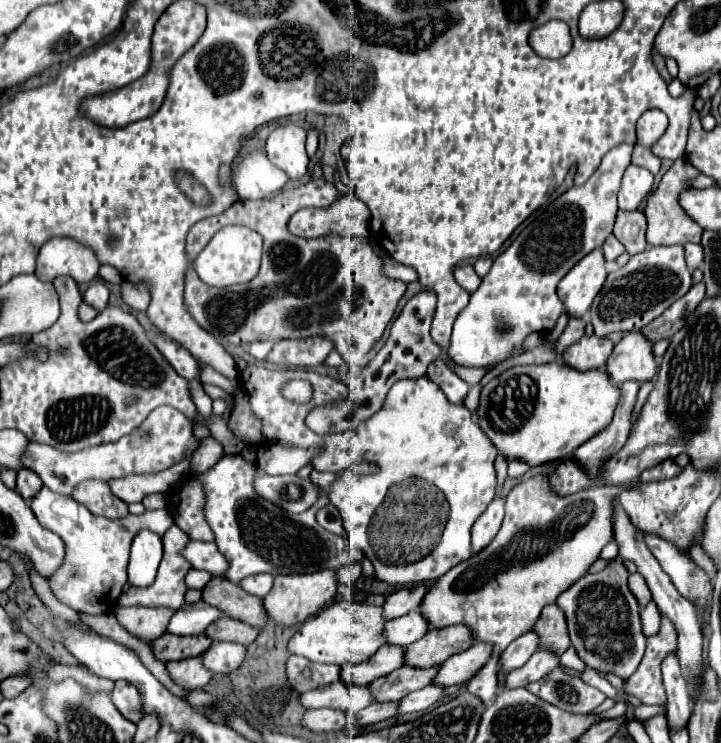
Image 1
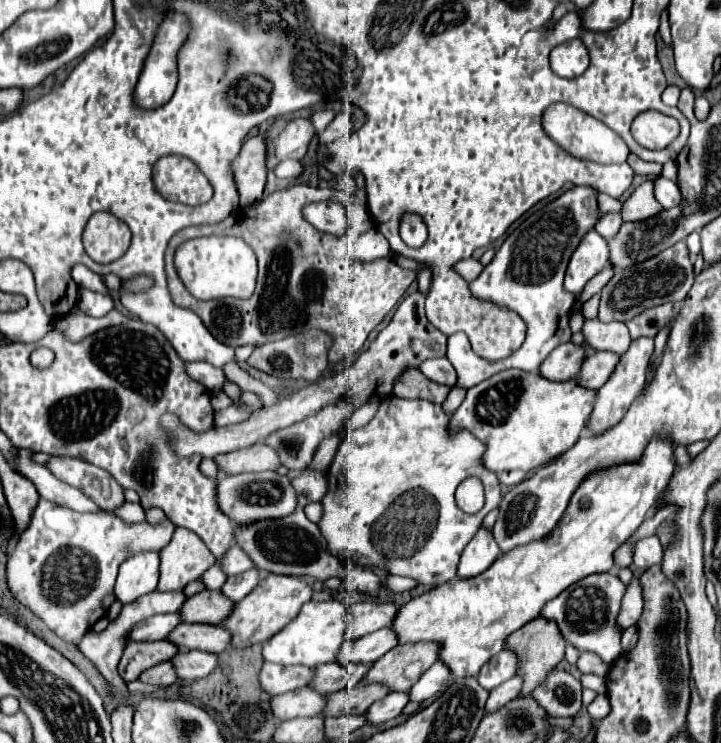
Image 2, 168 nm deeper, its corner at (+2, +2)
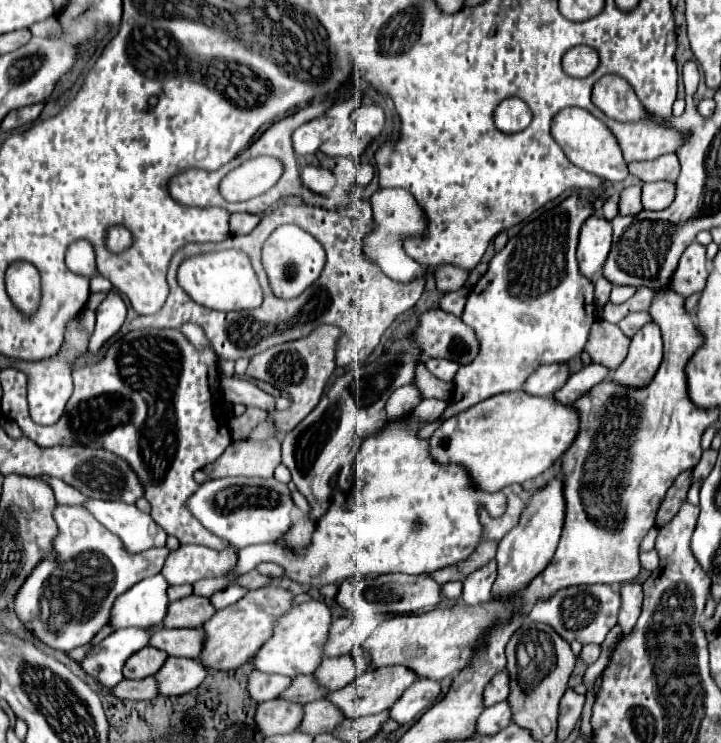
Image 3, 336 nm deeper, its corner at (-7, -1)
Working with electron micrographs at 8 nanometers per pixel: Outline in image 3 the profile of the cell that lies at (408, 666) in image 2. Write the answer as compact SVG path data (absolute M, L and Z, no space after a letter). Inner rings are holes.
M403 665L369 669L363 675L359 675L355 681L351 681L347 687L331 693L327 699L333 701L347 717L359 719L359 717L367 717L367 715L375 715L379 711L391 709L391 705L401 697L401 693L415 681L419 681L419 677L415 677L415 673L411 673L411 669L403 669Z

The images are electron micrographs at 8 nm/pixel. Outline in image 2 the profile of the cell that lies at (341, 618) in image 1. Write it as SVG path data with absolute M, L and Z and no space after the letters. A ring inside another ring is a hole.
M326 600L326 602L306 602L298 616L290 620L278 634L274 634L264 646L262 646L262 658L264 662L274 662L280 666L320 666L326 662L334 662L346 634L346 606L338 600Z

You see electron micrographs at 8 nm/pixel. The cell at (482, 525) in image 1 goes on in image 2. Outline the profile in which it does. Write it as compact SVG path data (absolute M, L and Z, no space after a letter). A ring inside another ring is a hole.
M478 530L474 542L466 546L458 564L458 578L474 578L488 570L500 556L498 546L494 546L494 536L488 530Z

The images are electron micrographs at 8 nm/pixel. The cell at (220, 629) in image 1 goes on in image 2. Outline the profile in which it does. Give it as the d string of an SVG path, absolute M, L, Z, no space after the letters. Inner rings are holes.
M182 622L166 636L166 640L178 646L180 650L202 650L220 654L230 646L230 632L212 624Z

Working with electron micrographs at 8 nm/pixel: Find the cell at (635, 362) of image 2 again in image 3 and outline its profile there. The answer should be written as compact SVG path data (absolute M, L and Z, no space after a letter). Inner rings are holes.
M649 323L633 335L629 355L621 363L621 367L611 375L611 381L627 387L643 387L657 373L661 357L663 343L659 327L655 323Z

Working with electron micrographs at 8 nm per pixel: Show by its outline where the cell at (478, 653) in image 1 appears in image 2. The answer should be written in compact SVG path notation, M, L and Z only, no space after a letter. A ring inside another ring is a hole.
M436 662L434 666L430 666L422 678L408 690L410 702L424 702L432 696L436 696L450 680L450 670L446 670L446 666L442 666L440 662Z

